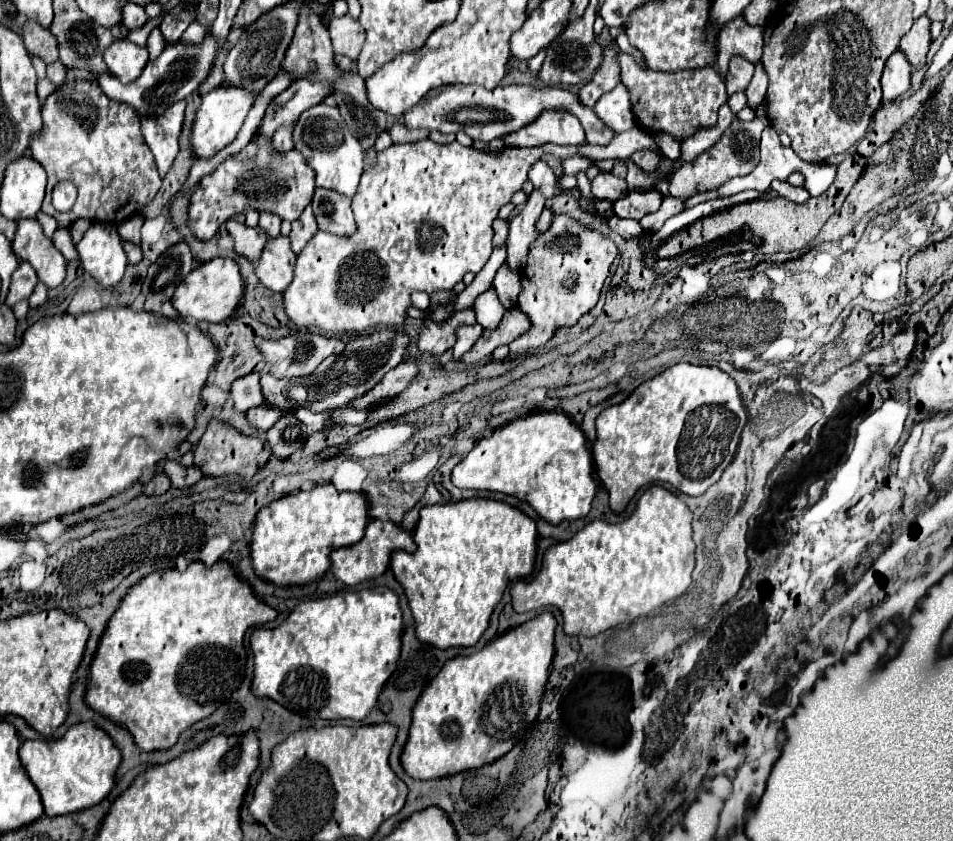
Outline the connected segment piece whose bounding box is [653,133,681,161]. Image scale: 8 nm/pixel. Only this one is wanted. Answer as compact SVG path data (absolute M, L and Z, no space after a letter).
M659 133L659 135L653 135L653 139L659 143L659 147L661 147L661 151L669 157L669 159L679 159L679 151L681 151L681 141L677 141L677 139L673 139L671 135L667 135L667 133Z

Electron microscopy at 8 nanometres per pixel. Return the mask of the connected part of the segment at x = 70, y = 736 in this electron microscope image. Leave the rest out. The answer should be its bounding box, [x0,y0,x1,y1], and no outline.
[19,723,121,817]

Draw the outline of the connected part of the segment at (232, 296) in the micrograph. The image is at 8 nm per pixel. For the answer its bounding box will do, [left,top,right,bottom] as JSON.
[171,257,243,323]

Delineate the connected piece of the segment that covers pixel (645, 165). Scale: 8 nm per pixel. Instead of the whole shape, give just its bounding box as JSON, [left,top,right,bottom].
[629,149,659,173]

